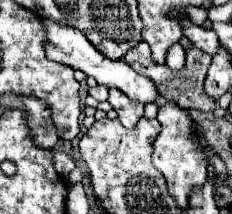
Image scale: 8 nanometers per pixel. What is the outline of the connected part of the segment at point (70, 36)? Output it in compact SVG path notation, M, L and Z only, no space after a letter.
M43 20L41 22L45 24L45 30L47 30L47 54L51 60L55 62L63 62L67 66L73 66L75 70L81 70L85 72L87 76L93 76L97 80L97 84L103 84L107 88L117 88L121 90L125 96L133 98L135 102L141 102L141 104L149 104L149 102L157 102L161 98L157 86L147 78L147 76L141 76L137 74L127 62L123 60L109 60L107 56L103 56L77 28L71 28L71 26L61 26L61 24L55 24L55 22L49 22L49 20Z

